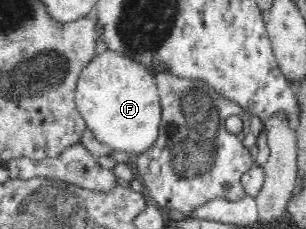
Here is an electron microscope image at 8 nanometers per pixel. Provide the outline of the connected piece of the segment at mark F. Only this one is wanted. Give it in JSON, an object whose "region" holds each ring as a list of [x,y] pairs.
{"region":[[[101,47],[98,54],[81,70],[77,78],[74,103],[94,137],[105,142],[114,150],[123,151],[135,157],[157,138],[161,107],[153,74],[149,65],[133,60],[121,51]]]}

